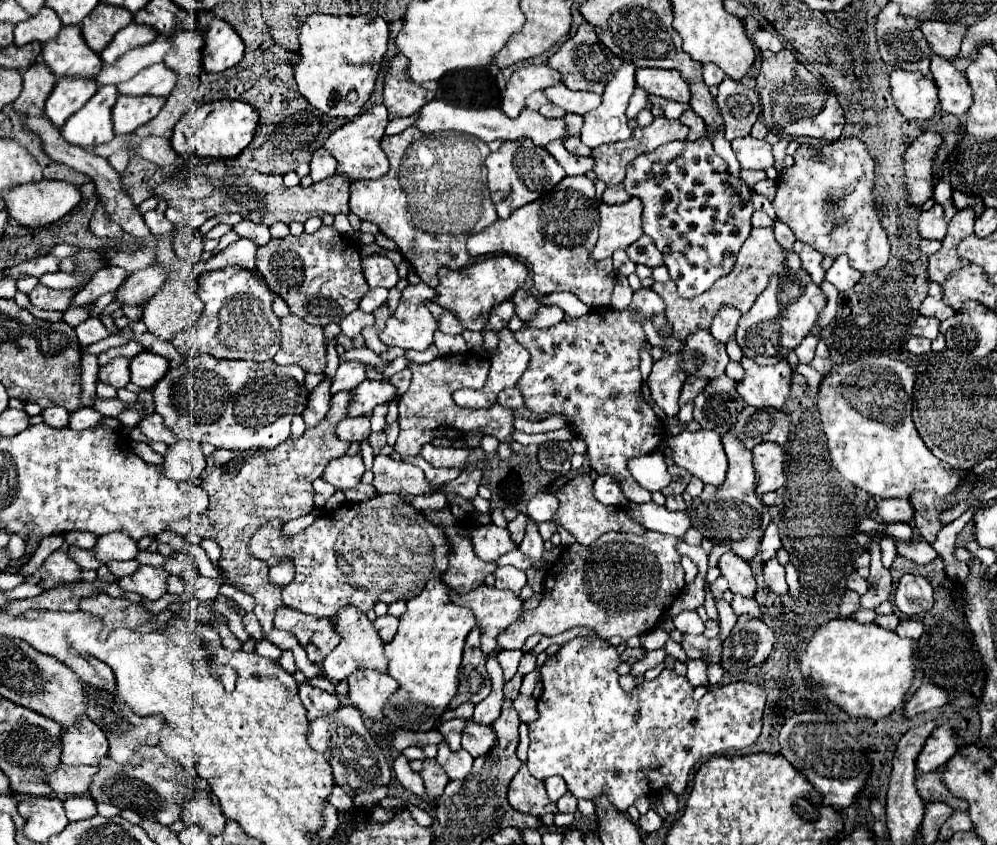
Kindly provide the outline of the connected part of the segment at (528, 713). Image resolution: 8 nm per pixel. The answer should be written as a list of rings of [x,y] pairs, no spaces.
[[[520,694],[520,696],[514,700],[514,710],[518,712],[520,722],[524,722],[524,724],[534,722],[536,716],[538,716],[536,698],[534,698],[534,696],[522,696],[522,694]]]

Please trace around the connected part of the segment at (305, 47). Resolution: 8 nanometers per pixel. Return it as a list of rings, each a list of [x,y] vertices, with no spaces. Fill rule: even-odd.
[[[368,12],[364,16],[326,16],[326,14],[312,14],[302,30],[300,30],[300,62],[294,64],[294,78],[298,84],[300,94],[320,112],[336,118],[354,118],[362,112],[362,106],[370,100],[374,90],[380,64],[388,50],[388,24],[376,12]]]

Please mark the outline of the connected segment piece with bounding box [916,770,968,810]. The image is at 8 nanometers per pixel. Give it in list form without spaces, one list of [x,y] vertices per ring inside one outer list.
[[[932,770],[928,774],[922,774],[916,778],[916,788],[918,788],[918,794],[924,798],[924,800],[940,800],[940,802],[946,802],[948,806],[952,806],[954,810],[966,810],[968,808],[968,802],[954,796],[944,780],[942,780],[942,774],[940,770]]]

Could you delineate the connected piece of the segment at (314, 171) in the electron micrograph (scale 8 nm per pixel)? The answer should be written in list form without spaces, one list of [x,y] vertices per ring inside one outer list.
[[[320,148],[320,150],[316,150],[316,152],[312,154],[312,162],[310,162],[310,178],[312,178],[314,182],[320,182],[320,180],[332,176],[332,174],[336,172],[336,166],[338,166],[338,164],[336,164],[336,158],[330,156],[328,150]]]

